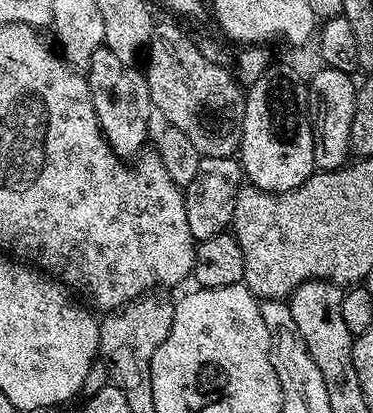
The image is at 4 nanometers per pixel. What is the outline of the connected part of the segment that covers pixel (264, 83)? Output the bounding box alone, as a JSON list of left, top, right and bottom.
[238,64,318,194]

